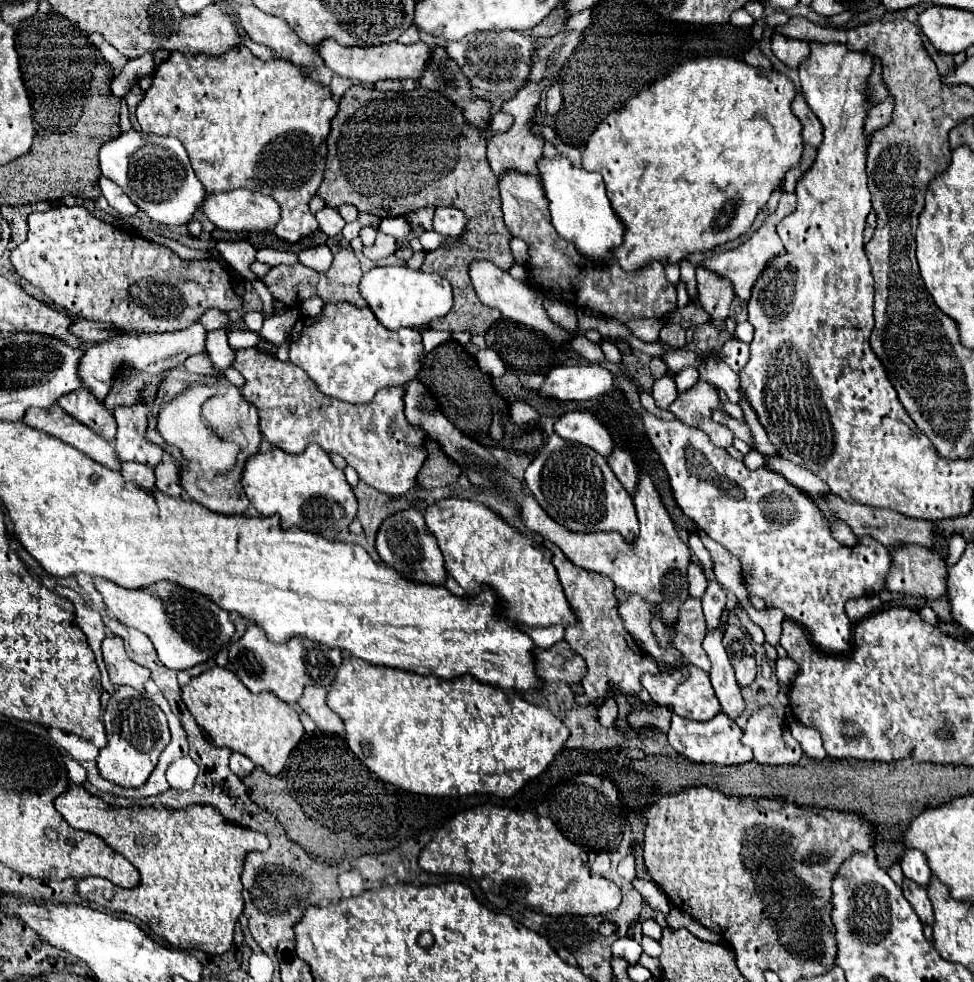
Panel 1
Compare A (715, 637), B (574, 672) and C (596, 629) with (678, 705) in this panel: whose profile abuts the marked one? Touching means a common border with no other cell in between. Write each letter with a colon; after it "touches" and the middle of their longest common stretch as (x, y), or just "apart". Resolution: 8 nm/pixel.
A: touches (714, 691)
B: apart
C: touches (645, 673)

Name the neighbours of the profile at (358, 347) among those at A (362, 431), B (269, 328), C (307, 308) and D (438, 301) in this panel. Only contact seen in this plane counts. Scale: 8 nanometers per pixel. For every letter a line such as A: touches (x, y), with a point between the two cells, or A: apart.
A: touches (336, 398)
B: touches (293, 327)
C: touches (317, 315)
D: touches (387, 327)

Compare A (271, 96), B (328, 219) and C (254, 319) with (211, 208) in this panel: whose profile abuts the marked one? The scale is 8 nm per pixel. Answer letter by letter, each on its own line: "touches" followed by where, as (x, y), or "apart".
A: touches (254, 191)
B: apart
C: apart

